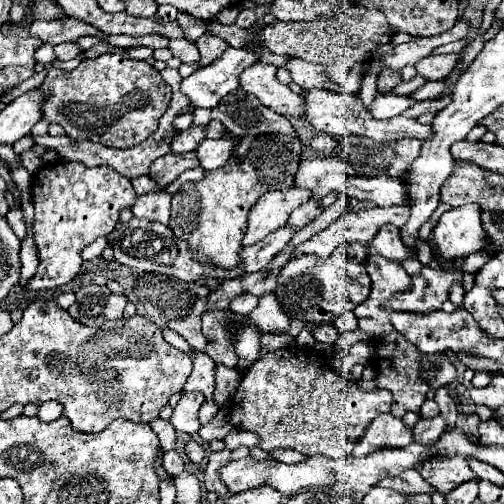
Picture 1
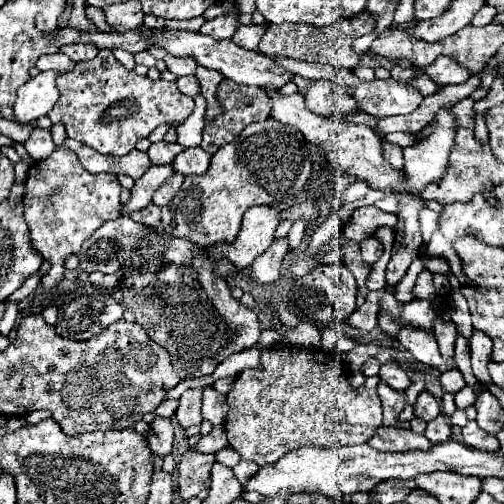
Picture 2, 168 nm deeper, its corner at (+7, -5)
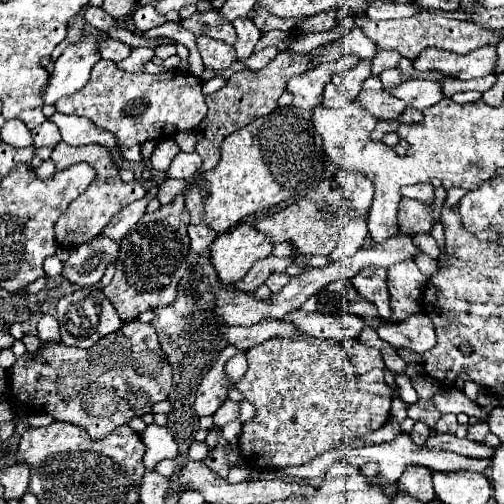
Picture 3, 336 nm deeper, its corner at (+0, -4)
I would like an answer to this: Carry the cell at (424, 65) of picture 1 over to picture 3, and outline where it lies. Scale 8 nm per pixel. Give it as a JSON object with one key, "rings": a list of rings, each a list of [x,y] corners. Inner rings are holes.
{"rings":[[[486,45],[466,55],[456,55],[442,49],[426,49],[414,61],[416,71],[440,71],[458,79],[476,79],[494,73],[496,47]]]}

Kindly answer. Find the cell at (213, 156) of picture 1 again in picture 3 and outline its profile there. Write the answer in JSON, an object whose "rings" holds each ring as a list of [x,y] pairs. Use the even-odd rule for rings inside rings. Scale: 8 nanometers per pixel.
{"rings":[[[180,151],[176,155],[176,159],[172,161],[172,165],[168,167],[166,175],[172,179],[188,179],[190,175],[194,175],[202,165],[202,159],[196,153],[184,153]]]}

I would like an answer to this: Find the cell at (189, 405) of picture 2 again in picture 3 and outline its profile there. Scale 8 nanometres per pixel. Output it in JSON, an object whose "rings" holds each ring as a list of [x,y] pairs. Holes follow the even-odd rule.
{"rings":[[[232,345],[224,347],[224,349],[220,351],[216,363],[212,365],[212,369],[204,375],[202,383],[198,385],[194,409],[196,409],[196,413],[198,413],[200,417],[204,417],[204,415],[214,415],[216,409],[220,409],[220,405],[228,399],[228,391],[230,391],[234,385],[232,385],[232,381],[228,379],[226,371],[224,371],[224,365],[226,365],[226,361],[228,361],[232,355],[236,355],[236,353],[238,353],[236,347],[232,347]]]}

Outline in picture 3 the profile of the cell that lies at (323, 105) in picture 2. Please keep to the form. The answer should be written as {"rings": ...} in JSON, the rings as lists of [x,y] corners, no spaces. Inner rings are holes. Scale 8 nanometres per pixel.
{"rings":[[[386,89],[362,91],[358,99],[360,99],[360,105],[378,119],[396,119],[408,107],[398,97],[392,97]]]}

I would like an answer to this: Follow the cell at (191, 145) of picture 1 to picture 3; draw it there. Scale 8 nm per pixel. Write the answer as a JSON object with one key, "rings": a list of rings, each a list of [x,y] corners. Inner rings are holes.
{"rings":[[[174,139],[158,141],[158,143],[156,143],[156,149],[154,149],[152,157],[150,157],[152,167],[154,167],[156,171],[166,171],[166,169],[170,167],[172,159],[178,155],[178,151],[180,151],[180,147],[176,145]]]}

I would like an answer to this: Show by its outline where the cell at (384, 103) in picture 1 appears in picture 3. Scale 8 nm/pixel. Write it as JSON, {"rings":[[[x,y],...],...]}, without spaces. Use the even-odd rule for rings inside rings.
{"rings":[[[408,79],[406,83],[402,83],[400,87],[390,91],[392,95],[400,97],[402,101],[408,103],[408,107],[416,107],[416,109],[428,109],[432,105],[436,105],[440,99],[444,99],[440,81],[418,81],[418,79]]]}

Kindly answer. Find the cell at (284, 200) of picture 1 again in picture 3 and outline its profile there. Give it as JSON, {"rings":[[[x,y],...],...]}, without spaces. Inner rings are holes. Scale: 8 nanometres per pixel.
{"rings":[[[238,225],[212,243],[210,263],[216,269],[220,283],[230,285],[242,279],[258,259],[268,257],[272,247],[270,239],[252,225]]]}

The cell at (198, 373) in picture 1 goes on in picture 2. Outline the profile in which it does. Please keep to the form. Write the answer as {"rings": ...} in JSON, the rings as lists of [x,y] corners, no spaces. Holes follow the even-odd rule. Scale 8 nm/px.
{"rings":[[[213,386],[203,388],[203,420],[209,420],[211,424],[223,424],[227,416],[227,402],[225,396],[221,396]]]}

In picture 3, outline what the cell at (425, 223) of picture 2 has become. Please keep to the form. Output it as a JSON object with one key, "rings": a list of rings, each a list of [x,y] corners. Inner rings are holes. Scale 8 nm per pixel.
{"rings":[[[438,185],[434,189],[434,207],[428,209],[424,203],[418,203],[414,199],[402,199],[398,209],[398,229],[402,235],[414,237],[418,233],[426,233],[432,227],[432,219],[440,217],[442,201],[446,199],[446,189]]]}

